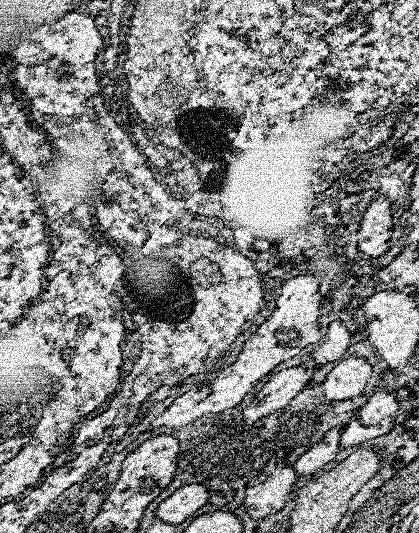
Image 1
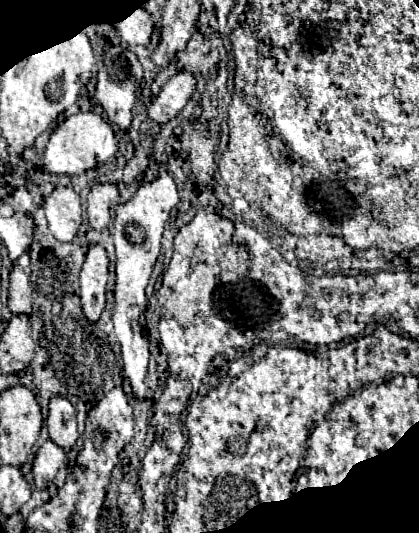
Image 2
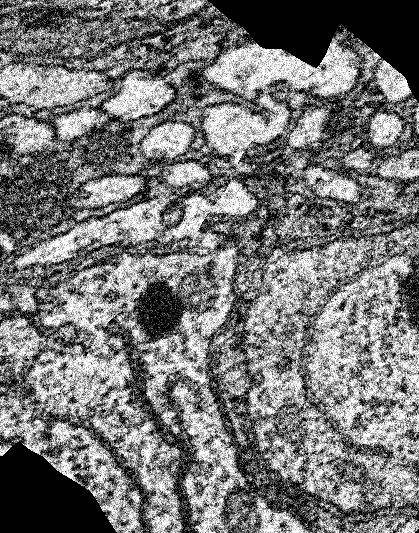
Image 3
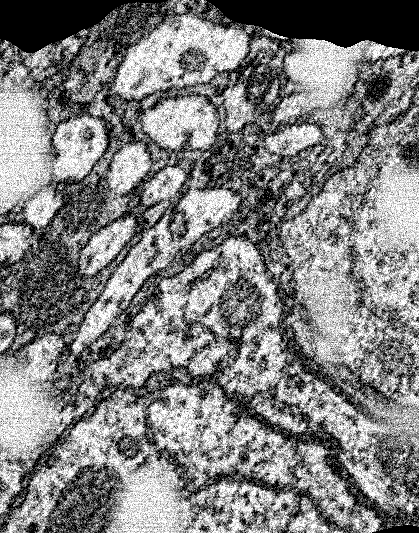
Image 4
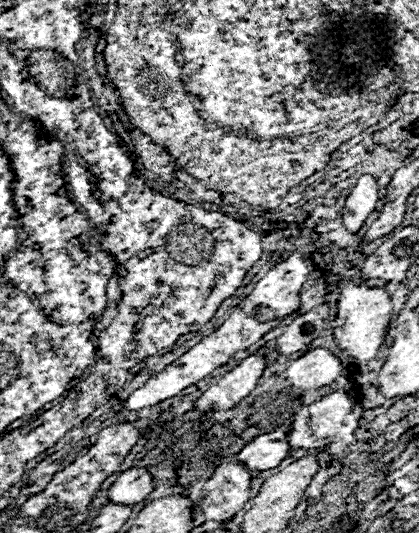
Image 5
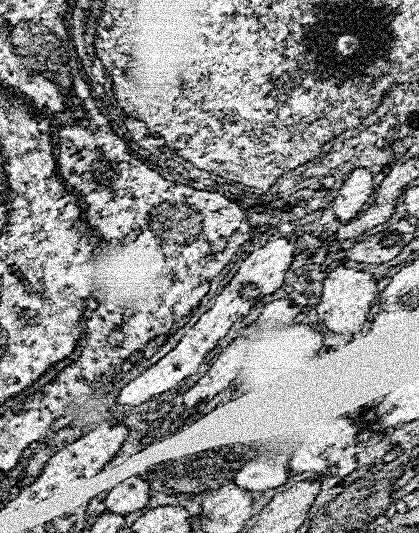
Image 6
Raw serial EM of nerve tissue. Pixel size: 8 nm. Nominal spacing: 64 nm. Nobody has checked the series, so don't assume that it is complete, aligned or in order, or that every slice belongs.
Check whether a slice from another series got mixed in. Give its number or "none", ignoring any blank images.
none

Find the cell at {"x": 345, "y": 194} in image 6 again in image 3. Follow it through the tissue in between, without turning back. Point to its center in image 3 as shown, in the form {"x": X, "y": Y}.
{"x": 330, "y": 184}

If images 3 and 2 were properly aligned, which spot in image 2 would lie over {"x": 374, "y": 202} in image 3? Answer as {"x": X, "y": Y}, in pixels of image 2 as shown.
{"x": 205, "y": 66}

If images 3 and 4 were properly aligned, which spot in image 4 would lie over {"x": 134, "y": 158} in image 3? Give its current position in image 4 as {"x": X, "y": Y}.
{"x": 114, "y": 195}

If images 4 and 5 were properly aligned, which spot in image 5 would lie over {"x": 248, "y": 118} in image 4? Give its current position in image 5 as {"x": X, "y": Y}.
{"x": 380, "y": 252}

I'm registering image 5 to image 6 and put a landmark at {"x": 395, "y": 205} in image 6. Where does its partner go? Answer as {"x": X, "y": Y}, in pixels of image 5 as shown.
{"x": 398, "y": 213}

